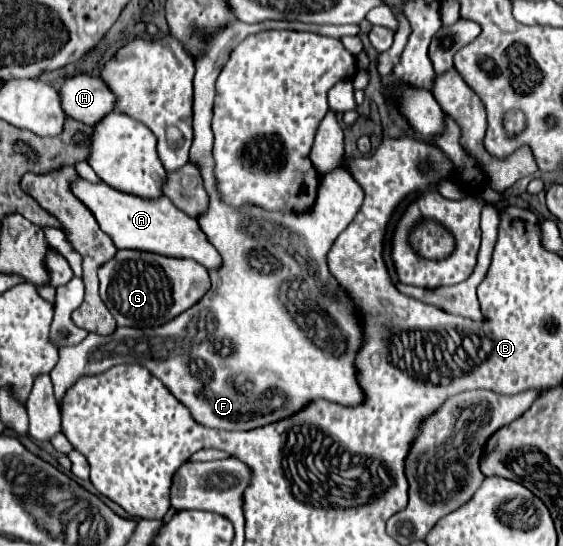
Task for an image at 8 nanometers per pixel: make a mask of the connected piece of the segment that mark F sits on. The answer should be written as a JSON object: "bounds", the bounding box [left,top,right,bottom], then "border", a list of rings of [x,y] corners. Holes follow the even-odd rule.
{"bounds":[25,21,363,441],"border":[[[263,21],[255,25],[247,23],[229,23],[225,25],[217,35],[213,35],[207,41],[207,47],[201,55],[195,57],[195,77],[193,77],[193,147],[189,155],[189,163],[197,165],[203,177],[203,187],[209,195],[207,209],[197,215],[197,223],[201,231],[207,235],[209,243],[219,251],[221,255],[221,267],[209,269],[211,277],[211,289],[203,295],[199,303],[195,303],[189,311],[183,311],[175,319],[171,319],[165,325],[159,325],[155,329],[137,329],[137,327],[117,327],[107,337],[89,333],[85,337],[85,329],[79,329],[71,321],[73,309],[83,301],[83,279],[73,277],[67,285],[57,287],[55,295],[55,315],[51,323],[51,341],[55,347],[59,347],[59,361],[49,375],[39,375],[35,379],[33,391],[25,403],[29,413],[29,435],[37,441],[49,441],[55,433],[61,433],[61,417],[59,417],[59,405],[67,387],[73,385],[75,379],[83,375],[101,373],[113,365],[121,363],[137,363],[147,367],[155,377],[159,377],[165,387],[191,409],[191,415],[197,423],[213,429],[235,429],[235,431],[247,431],[255,427],[263,427],[265,423],[273,423],[277,419],[289,417],[297,413],[301,407],[305,407],[311,399],[327,399],[339,405],[357,405],[359,403],[359,385],[355,381],[355,367],[353,359],[361,347],[361,323],[355,315],[355,303],[347,297],[347,293],[337,285],[337,281],[329,275],[325,257],[337,235],[353,221],[357,215],[361,203],[363,203],[363,191],[357,185],[357,181],[345,171],[335,169],[323,175],[323,181],[319,185],[319,201],[309,213],[293,213],[293,211],[265,211],[255,205],[243,205],[243,207],[231,207],[221,199],[221,193],[217,191],[217,179],[215,179],[215,159],[213,159],[213,131],[211,131],[211,117],[213,117],[213,99],[215,99],[215,81],[221,73],[221,67],[229,59],[229,53],[235,45],[239,45],[247,35],[259,33],[265,29],[289,29],[291,21]],[[291,277],[309,277],[321,281],[323,287],[323,309],[333,319],[335,327],[339,329],[343,341],[341,343],[329,343],[325,349],[317,347],[311,339],[305,339],[305,333],[299,329],[299,325],[293,321],[285,305],[279,301],[277,291],[281,281]],[[221,345],[227,345],[231,349],[229,355],[221,357]]]}

